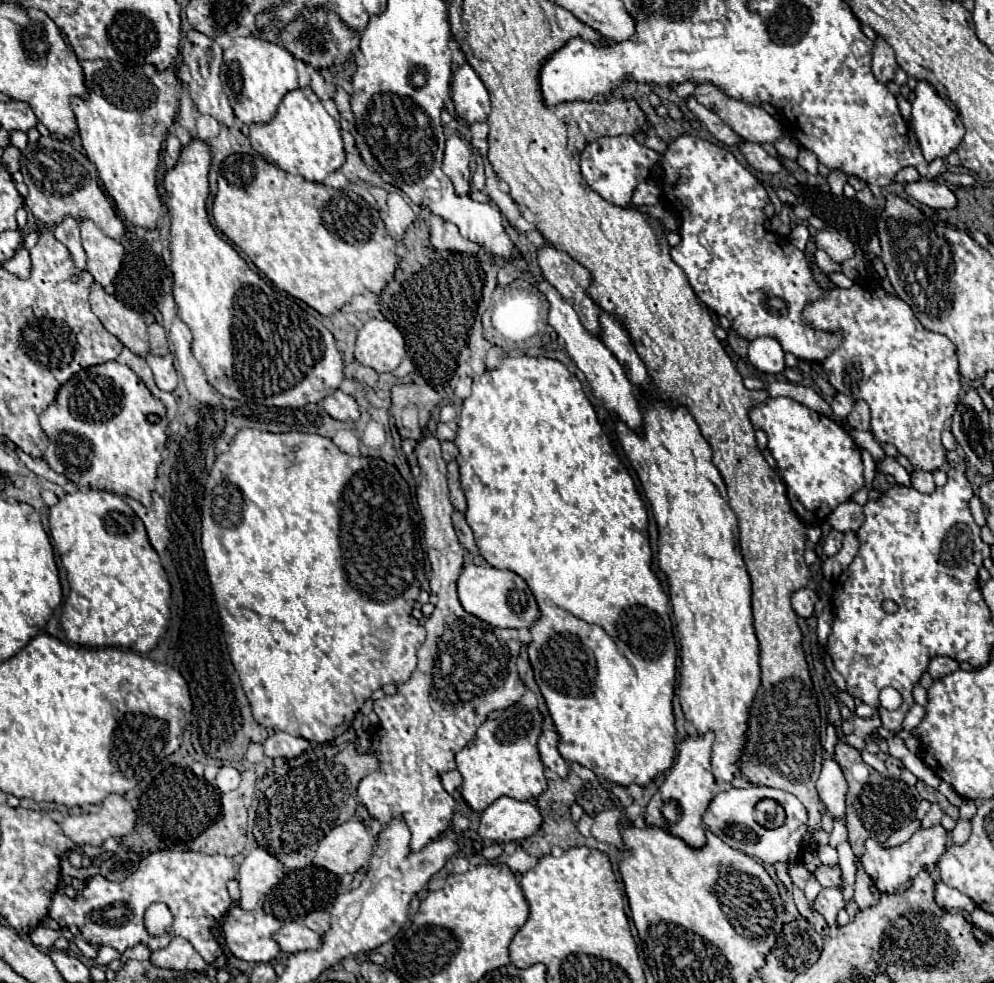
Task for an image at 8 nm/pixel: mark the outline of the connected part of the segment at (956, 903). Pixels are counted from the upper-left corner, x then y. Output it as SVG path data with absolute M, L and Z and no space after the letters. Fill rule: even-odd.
M937 883L935 899L943 909L961 909L961 911L967 911L967 913L971 913L975 909L975 903L967 895L963 895L957 889L947 887L945 883Z

